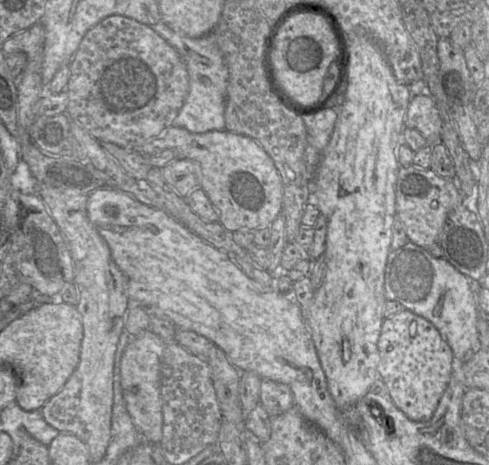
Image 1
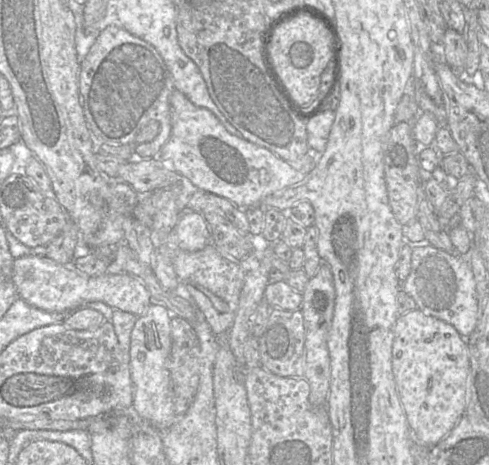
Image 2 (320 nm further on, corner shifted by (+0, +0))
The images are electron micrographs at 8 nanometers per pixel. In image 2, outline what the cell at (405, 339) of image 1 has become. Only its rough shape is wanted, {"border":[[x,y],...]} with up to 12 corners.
{"border":[[415,308],[391,366],[411,434],[437,445],[466,415],[467,343]]}

